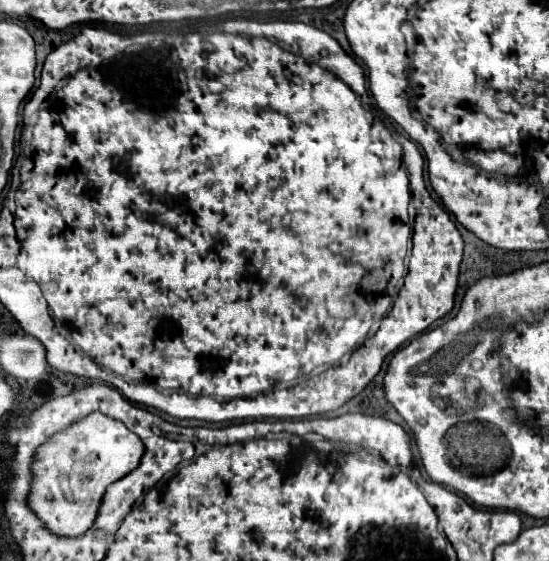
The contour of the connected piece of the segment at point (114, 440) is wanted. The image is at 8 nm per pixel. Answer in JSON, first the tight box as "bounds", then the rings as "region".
{"bounds":[28,412,144,538],"region":[[[92,412],[52,434],[36,450],[28,506],[52,534],[78,538],[92,528],[106,488],[130,474],[142,456],[144,444],[134,432],[106,414]]]}

